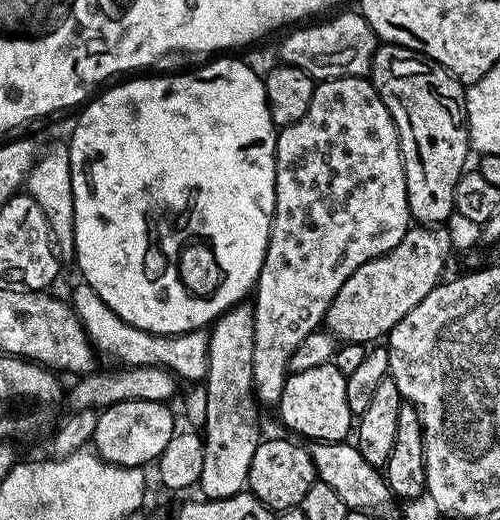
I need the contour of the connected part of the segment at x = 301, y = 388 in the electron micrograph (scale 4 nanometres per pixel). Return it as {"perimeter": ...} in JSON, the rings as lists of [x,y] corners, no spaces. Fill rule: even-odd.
{"perimeter":[[[333,363],[315,366],[315,370],[292,373],[286,379],[281,395],[279,411],[281,420],[298,437],[309,442],[319,440],[344,441],[355,424],[351,406],[347,406],[347,386],[345,376]]]}

